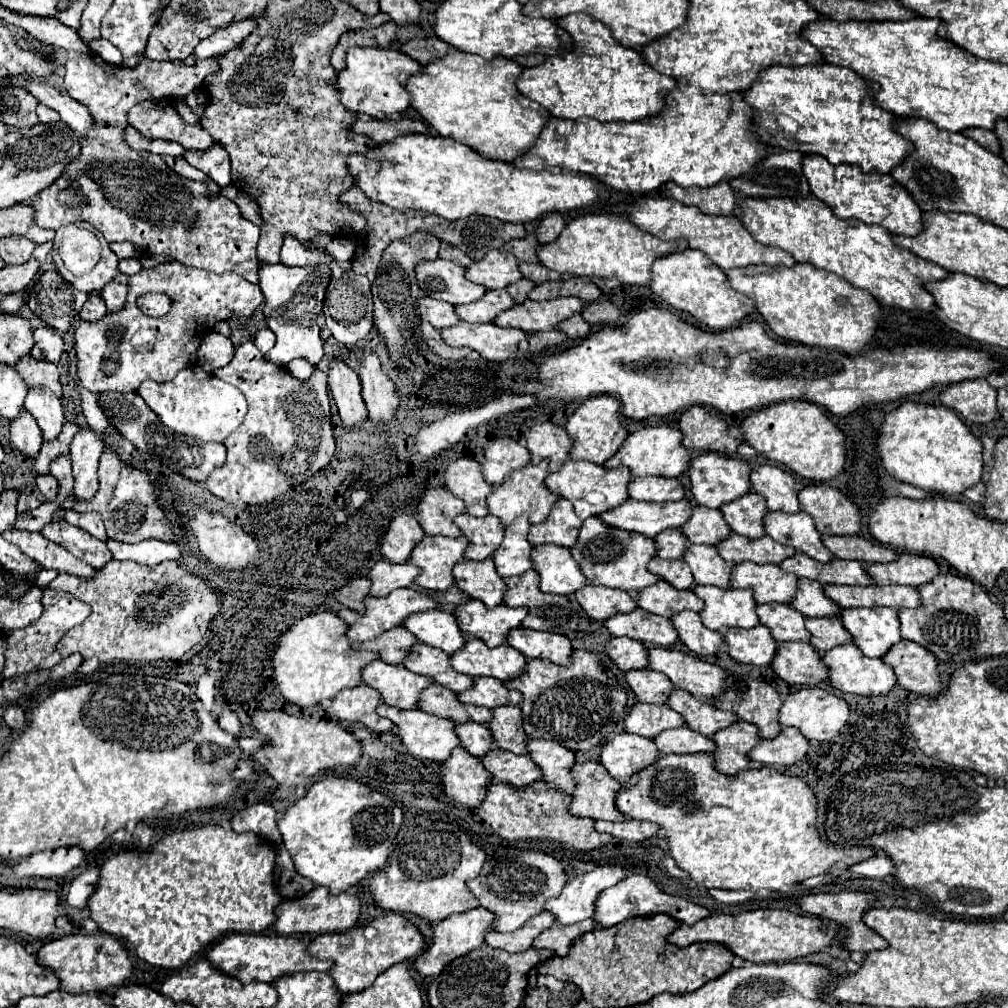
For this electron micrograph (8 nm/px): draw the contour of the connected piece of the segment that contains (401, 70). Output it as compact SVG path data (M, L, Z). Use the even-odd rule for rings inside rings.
M351 47L347 51L347 67L337 75L335 85L341 91L341 103L357 113L367 113L371 117L399 115L411 107L411 95L407 91L407 79L423 71L423 65L409 55L393 49L371 49L371 47Z

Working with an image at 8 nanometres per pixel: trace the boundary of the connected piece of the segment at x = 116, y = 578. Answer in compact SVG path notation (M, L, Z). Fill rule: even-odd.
M111 561L107 563L107 567L97 571L95 579L91 581L79 579L75 575L59 573L47 587L67 591L79 601L91 605L93 609L89 619L85 619L79 627L73 627L61 637L61 641L57 643L57 651L61 653L61 657L81 653L85 659L96 658L99 662L107 664L115 661L134 663L154 662L160 659L179 660L179 657L183 657L199 641L199 637L205 635L209 621L219 613L219 605L221 605L219 595L213 593L205 585L205 581L187 573L185 567L179 567L177 563L169 563L169 561L153 565L153 567L141 565L135 561Z

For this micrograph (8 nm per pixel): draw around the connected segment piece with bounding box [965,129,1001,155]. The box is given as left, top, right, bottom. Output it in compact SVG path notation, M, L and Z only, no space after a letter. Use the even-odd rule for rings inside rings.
M967 129L965 131L967 137L975 139L977 143L981 143L981 147L987 147L991 153L1001 153L1001 141L997 139L997 135L993 131L985 131L985 129Z

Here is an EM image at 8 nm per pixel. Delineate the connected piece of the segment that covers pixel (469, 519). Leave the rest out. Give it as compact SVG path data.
M463 513L463 515L459 515L459 519L455 519L455 523L459 525L461 533L471 541L467 559L483 561L483 559L491 557L495 553L495 549L499 547L499 543L503 541L505 527L499 521L499 517L495 519L495 515L473 517L469 513Z

